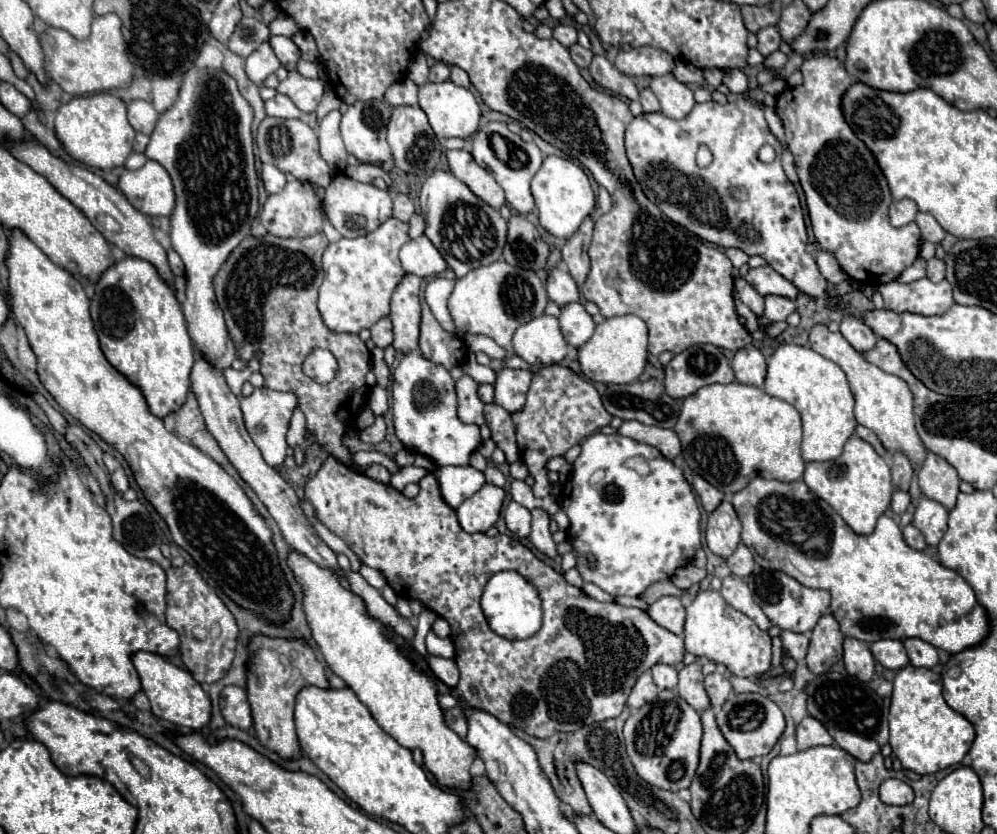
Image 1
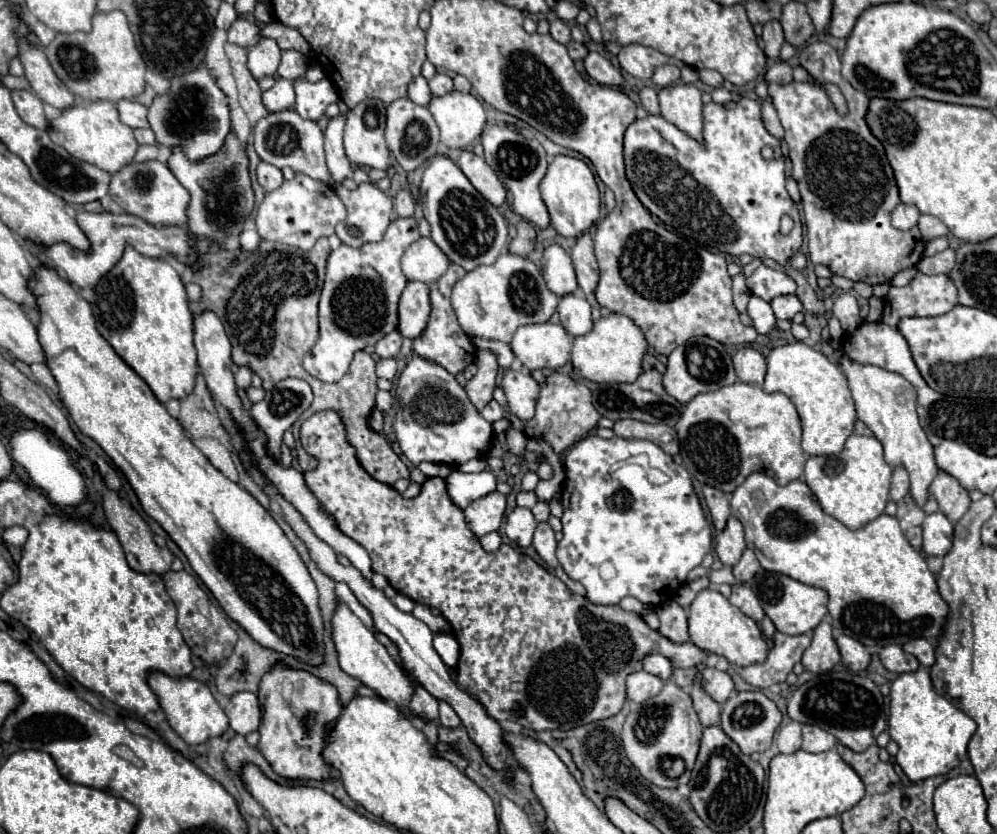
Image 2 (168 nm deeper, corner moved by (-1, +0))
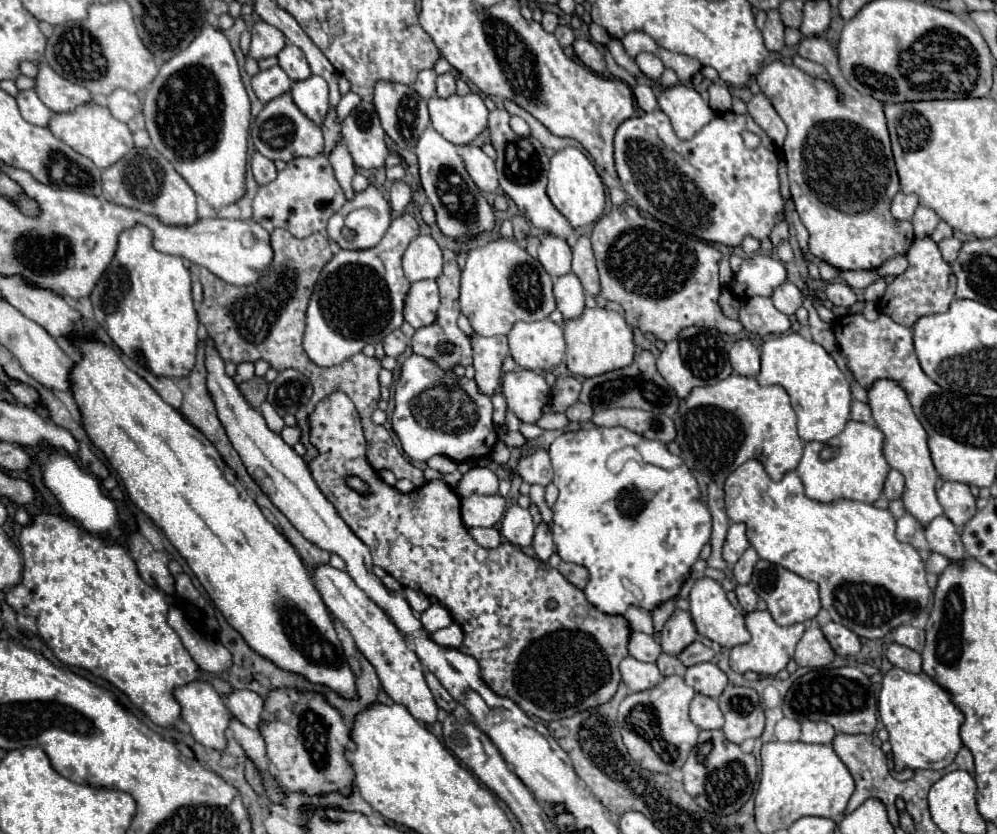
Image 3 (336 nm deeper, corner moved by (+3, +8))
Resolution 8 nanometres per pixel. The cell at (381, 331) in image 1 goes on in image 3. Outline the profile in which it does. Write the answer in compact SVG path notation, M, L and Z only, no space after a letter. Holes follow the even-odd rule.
M394 330L382 340L382 344L384 344L386 356L396 358L396 356L400 356L406 350L406 336L402 334L402 330Z

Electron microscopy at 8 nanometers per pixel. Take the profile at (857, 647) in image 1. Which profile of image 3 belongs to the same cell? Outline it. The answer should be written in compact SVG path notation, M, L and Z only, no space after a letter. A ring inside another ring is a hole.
M828 622L826 626L822 626L822 632L838 656L854 656L860 652L860 638L846 626Z

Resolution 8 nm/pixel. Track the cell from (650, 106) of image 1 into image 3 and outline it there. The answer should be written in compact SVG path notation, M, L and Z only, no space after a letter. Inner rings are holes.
M638 84L634 88L634 98L636 98L638 108L642 108L644 112L652 112L654 108L658 108L656 96L654 96L654 92L652 92L652 88L648 84Z

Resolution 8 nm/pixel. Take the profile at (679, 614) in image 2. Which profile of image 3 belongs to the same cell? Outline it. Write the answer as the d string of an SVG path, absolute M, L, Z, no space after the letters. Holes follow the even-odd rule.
M676 610L660 634L660 646L666 654L678 656L686 646L690 646L690 642L696 642L698 638L700 636L692 616L684 610Z

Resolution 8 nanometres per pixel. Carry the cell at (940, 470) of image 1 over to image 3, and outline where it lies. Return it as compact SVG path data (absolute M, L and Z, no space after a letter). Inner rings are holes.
M944 482L944 486L938 490L938 500L946 518L950 518L956 528L962 528L978 512L976 498L972 496L970 488L960 482Z

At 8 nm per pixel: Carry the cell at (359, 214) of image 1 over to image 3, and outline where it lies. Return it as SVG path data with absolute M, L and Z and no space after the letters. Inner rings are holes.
M368 186L364 192L358 192L354 200L346 202L328 222L328 236L344 250L368 250L374 248L390 226L390 206L384 200L382 192L374 186Z

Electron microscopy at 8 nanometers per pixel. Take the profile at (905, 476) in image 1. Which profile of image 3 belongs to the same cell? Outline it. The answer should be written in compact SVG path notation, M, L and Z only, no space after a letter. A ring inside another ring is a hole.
M890 470L884 484L884 496L888 500L896 500L902 496L902 490L904 490L904 476L898 470Z

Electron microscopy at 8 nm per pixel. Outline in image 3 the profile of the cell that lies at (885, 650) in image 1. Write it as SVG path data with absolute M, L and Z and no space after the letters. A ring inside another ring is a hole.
M892 642L888 646L886 658L894 666L898 666L898 668L902 668L906 672L912 672L912 674L920 674L922 672L922 658L920 658L920 654L914 652L914 650L910 650L910 648L906 648L906 646L900 646L896 642Z

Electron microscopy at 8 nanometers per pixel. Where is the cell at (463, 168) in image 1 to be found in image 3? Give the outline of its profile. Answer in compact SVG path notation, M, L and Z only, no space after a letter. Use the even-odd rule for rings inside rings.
M466 144L460 148L460 156L466 164L470 178L482 192L498 190L498 172L494 168L494 160L490 156L486 156L480 146Z

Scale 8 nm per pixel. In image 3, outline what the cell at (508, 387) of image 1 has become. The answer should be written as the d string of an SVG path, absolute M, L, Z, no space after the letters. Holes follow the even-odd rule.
M522 368L504 374L502 394L508 400L508 408L520 418L520 422L538 422L542 406L550 400L550 388L544 376Z

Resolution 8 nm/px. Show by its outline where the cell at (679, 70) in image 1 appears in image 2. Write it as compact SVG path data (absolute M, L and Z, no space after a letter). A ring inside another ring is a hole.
M666 64L666 66L660 66L656 68L654 76L652 76L652 82L660 88L664 86L672 86L676 82L680 82L680 68L678 66L672 66L672 64Z

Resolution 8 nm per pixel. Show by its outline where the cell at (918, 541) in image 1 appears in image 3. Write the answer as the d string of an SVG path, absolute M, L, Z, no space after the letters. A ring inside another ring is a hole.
M904 514L900 520L896 520L896 538L900 542L910 542L916 528L918 528L916 518L912 514Z

